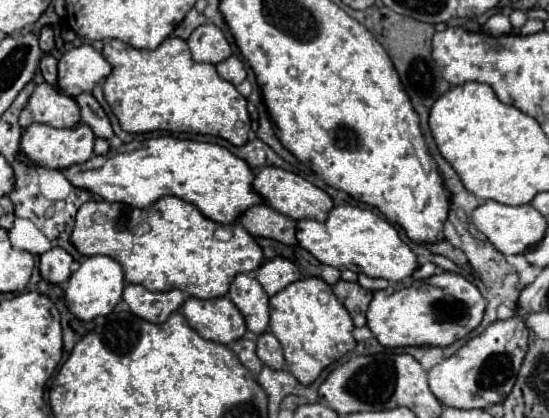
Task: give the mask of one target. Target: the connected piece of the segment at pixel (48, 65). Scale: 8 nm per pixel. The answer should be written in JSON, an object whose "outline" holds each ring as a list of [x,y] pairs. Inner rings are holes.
{"outline":[[[51,54],[41,58],[39,68],[41,68],[41,72],[43,72],[45,82],[49,82],[53,88],[59,88],[59,86],[57,86],[57,60],[55,60]]]}

